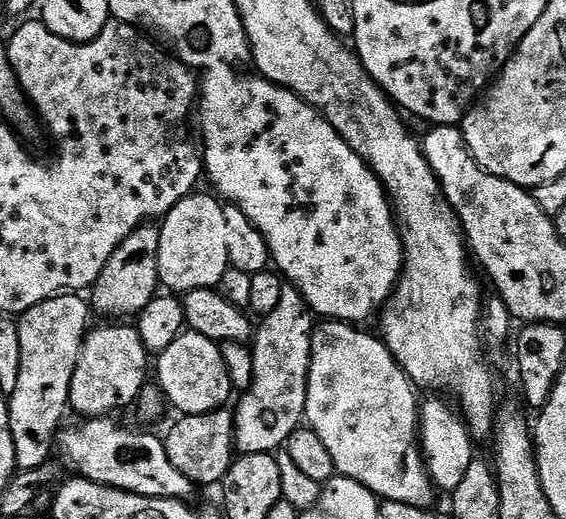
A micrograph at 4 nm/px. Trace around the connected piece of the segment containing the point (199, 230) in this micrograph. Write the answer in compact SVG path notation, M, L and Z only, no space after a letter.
M192 194L177 202L177 206L173 206L173 210L162 217L159 228L159 253L156 258L159 283L164 289L178 294L202 288L218 289L229 267L225 246L227 219L223 213L224 205L214 195L199 195Z

